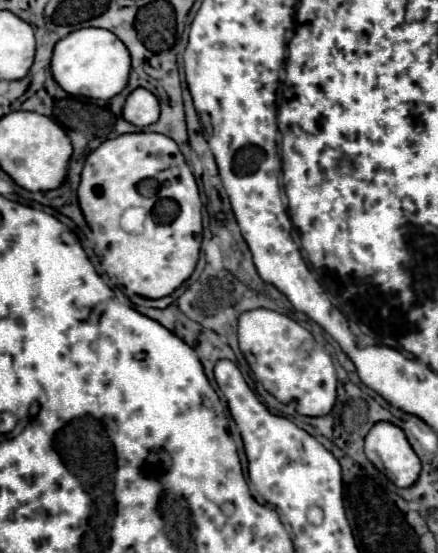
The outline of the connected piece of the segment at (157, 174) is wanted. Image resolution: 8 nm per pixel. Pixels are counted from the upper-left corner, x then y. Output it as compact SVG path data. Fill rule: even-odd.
M137 132L105 140L85 158L77 198L91 230L93 222L109 224L101 226L99 254L109 272L131 292L145 298L163 298L193 274L203 232L203 204L197 182L179 146L169 136ZM161 200L173 202L173 224L145 226L145 232L139 236L127 234L119 228L119 218L127 208L143 206L153 212Z

